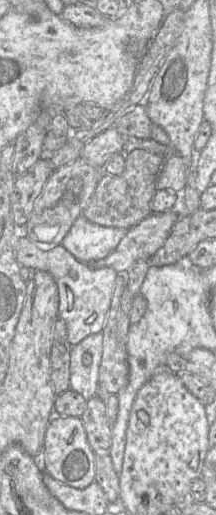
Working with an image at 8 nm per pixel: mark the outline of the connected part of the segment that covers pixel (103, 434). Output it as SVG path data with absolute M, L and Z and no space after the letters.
M97 395L93 396L87 402L81 419L95 456L110 454L113 425L108 419L105 401Z

